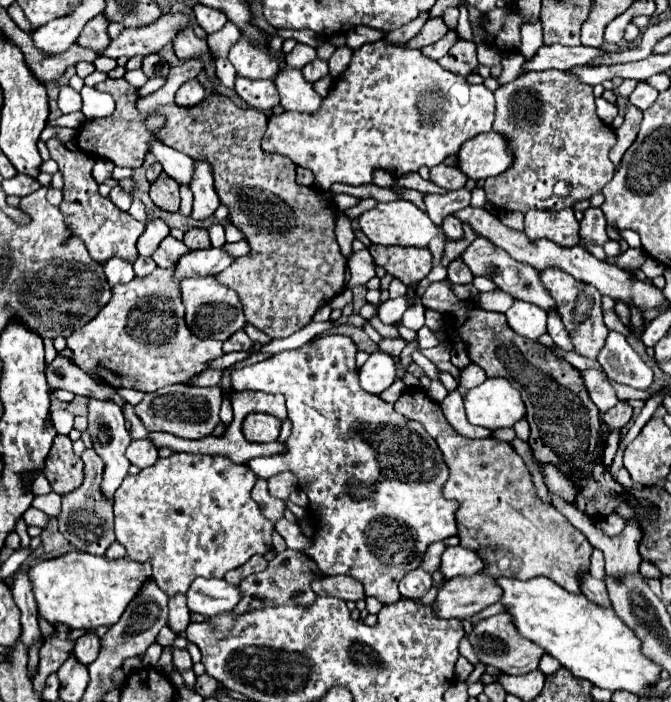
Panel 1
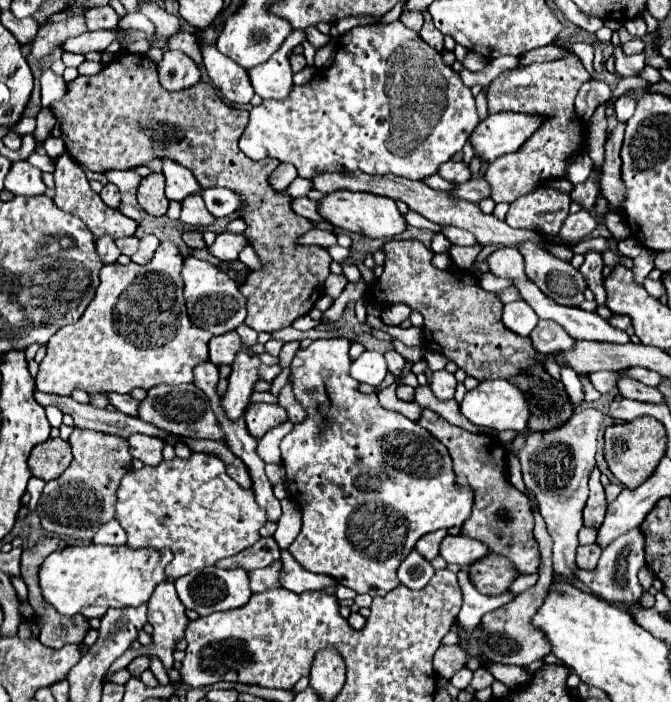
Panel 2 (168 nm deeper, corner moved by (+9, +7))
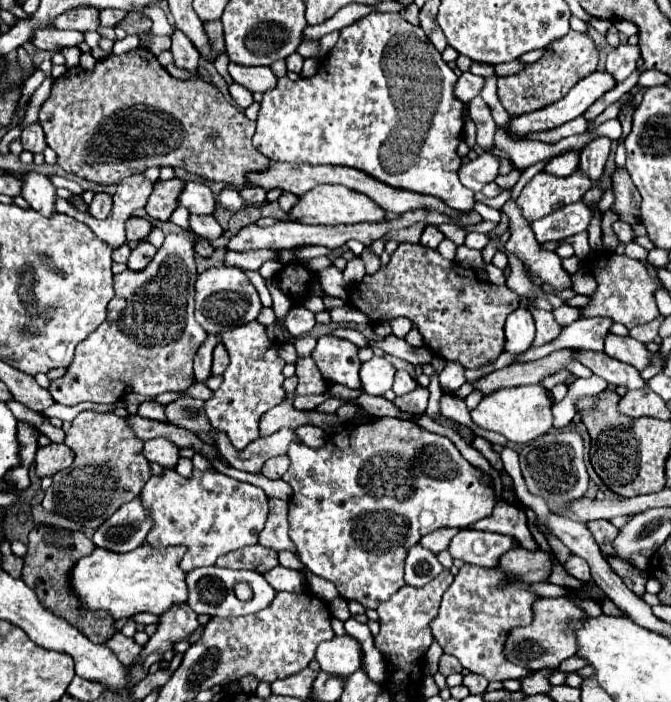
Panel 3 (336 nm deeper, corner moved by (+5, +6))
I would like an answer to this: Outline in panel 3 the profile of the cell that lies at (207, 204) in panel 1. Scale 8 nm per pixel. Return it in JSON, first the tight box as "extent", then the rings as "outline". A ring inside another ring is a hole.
{"extent":[191,216,223,240],"outline":[[[191,216],[191,228],[193,232],[199,236],[199,238],[205,238],[205,240],[215,240],[223,234],[223,228],[217,224],[215,218],[211,216]]]}

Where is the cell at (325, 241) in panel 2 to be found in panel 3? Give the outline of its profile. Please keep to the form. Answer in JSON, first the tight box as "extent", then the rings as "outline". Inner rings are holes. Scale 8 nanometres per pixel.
{"extent":[223,250,277,270],"outline":[[[227,250],[223,264],[239,270],[259,270],[261,264],[267,260],[277,260],[277,254],[273,254],[273,250]]]}

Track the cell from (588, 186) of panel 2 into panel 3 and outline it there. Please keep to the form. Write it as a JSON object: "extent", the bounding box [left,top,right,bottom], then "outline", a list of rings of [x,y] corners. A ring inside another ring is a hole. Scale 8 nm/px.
{"extent":[579,136,611,184],"outline":[[[597,136],[579,150],[579,156],[581,156],[579,170],[587,174],[593,184],[597,184],[603,174],[609,150],[611,150],[611,140],[607,136]]]}

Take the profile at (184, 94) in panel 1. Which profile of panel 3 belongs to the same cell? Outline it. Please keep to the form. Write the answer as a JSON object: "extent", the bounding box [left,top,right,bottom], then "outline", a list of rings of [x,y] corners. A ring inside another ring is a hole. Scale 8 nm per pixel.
{"extent":[171,26,201,76],"outline":[[[173,26],[171,42],[173,42],[171,52],[173,52],[173,56],[175,56],[175,66],[185,68],[185,70],[189,70],[193,76],[197,76],[195,70],[197,70],[197,64],[199,64],[199,58],[201,58],[199,50],[195,50],[195,46],[191,46],[191,40],[189,40],[177,26]]]}

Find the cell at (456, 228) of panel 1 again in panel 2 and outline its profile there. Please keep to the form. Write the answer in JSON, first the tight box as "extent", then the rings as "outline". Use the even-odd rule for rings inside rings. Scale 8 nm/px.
{"extent":[441,225,477,245],"outline":[[[443,225],[443,227],[441,227],[441,233],[443,233],[453,245],[475,245],[475,243],[477,243],[471,233],[467,233],[465,229],[459,229],[459,227]]]}

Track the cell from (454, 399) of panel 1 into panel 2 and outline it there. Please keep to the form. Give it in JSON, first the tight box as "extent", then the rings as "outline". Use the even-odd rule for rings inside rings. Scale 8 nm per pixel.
{"extent":[431,369,457,401],"outline":[[[445,369],[435,371],[435,373],[431,375],[431,391],[433,391],[435,397],[441,399],[441,401],[453,399],[453,395],[455,395],[455,385],[457,385],[457,381],[455,381],[453,373],[447,373]]]}

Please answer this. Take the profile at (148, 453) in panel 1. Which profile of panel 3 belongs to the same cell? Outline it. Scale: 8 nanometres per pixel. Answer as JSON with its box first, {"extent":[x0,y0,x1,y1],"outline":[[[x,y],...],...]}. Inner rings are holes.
{"extent":[143,438,179,468],"outline":[[[165,438],[147,440],[143,452],[149,458],[149,462],[157,462],[163,468],[175,468],[175,462],[179,460],[179,446]]]}

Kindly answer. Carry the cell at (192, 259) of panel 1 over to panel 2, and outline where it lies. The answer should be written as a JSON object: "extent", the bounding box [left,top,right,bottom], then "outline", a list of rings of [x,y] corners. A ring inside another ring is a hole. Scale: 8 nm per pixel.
{"extent":[207,233,247,261],"outline":[[[219,233],[215,243],[211,247],[207,247],[207,251],[221,259],[221,261],[233,261],[237,259],[239,251],[247,245],[245,235],[233,235],[233,233]]]}

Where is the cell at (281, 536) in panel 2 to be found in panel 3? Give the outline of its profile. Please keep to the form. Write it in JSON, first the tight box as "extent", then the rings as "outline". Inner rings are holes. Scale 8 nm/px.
{"extent":[279,550,305,576],"outline":[[[283,550],[283,552],[279,552],[279,564],[283,564],[285,568],[301,570],[301,574],[305,576],[305,568],[303,568],[301,560],[299,560],[299,558],[297,558],[293,552],[289,552],[289,550]]]}

